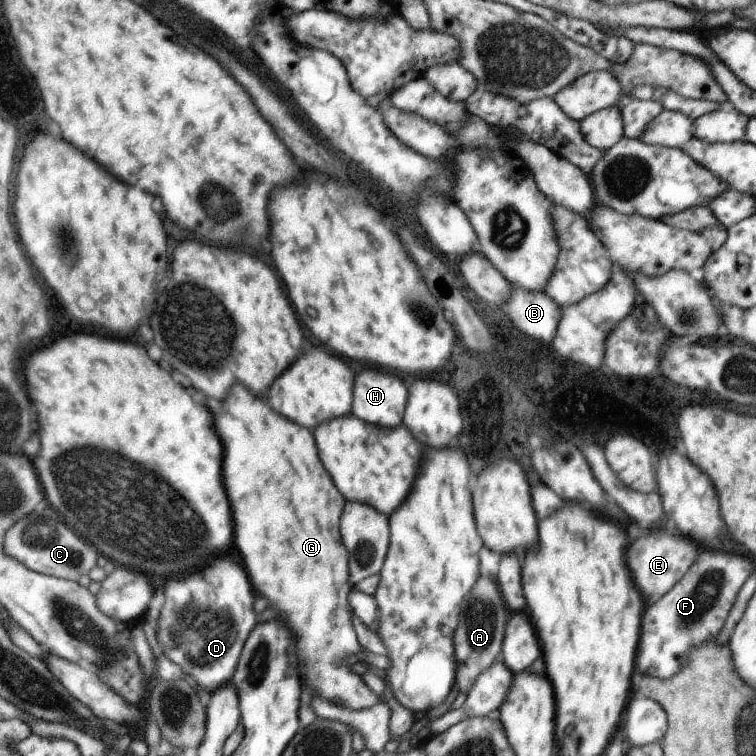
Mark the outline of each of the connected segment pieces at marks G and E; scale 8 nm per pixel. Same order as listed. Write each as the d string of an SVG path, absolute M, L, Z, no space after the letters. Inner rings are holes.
M235 384L235 392L231 392L231 396L227 396L227 400L221 400L221 406L219 406L219 412L215 414L215 428L219 428L219 436L223 436L223 444L227 444L227 492L231 492L231 504L235 504L235 548L239 550L239 554L241 554L241 558L243 558L243 564L247 564L247 572L251 572L251 584L255 584L255 590L261 594L261 596L265 596L267 600L269 600L269 604L275 608L275 610L279 610L281 614L287 614L287 616L283 616L283 620L285 620L285 624L291 628L291 632L293 632L293 636L297 636L295 640L297 640L297 646L299 646L299 658L305 658L307 660L307 664L305 664L305 678L309 680L309 688L313 690L313 694L317 694L317 696L321 696L325 700L328 700L329 704L333 704L329 702L329 700L337 700L337 702L341 702L342 706L351 710L363 710L371 708L373 705L379 703L380 699L377 694L373 694L373 691L369 690L369 688L365 688L365 684L359 680L359 676L357 674L351 674L349 672L349 668L345 666L345 664L337 664L341 658L345 658L345 654L347 652L359 652L361 650L361 646L357 644L357 640L355 640L355 632L353 632L353 628L351 628L351 624L349 624L349 618L351 618L351 608L347 606L347 592L351 590L351 582L347 582L347 552L345 552L345 548L343 548L343 544L341 544L341 538L339 538L339 516L341 516L341 510L343 510L343 496L337 492L337 488L333 486L333 482L331 482L331 478L329 478L329 474L325 472L325 468L321 466L321 462L319 462L319 458L317 458L317 450L315 450L315 444L313 444L313 436L309 434L309 430L305 430L303 426L297 426L295 422L289 422L287 418L283 418L283 416L279 416L279 414L275 414L267 404L265 404L265 400L263 398L257 398L257 396L253 396L243 384Z
M653 530L645 536L639 536L631 548L627 548L627 568L631 568L631 580L635 580L635 588L647 596L647 606L662 598L667 591L689 570L693 558L697 554L697 546L691 539L665 532Z

